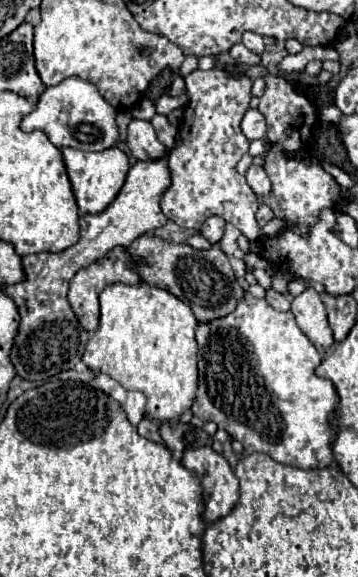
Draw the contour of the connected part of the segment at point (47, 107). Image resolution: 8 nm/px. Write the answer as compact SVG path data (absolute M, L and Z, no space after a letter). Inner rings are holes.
M66 78L60 84L46 88L38 98L36 108L22 118L20 130L42 130L58 148L70 146L78 150L106 150L118 144L116 110L100 96L94 84L80 78Z

